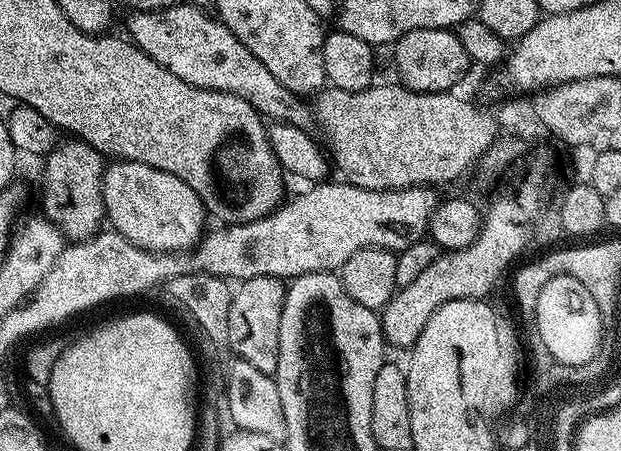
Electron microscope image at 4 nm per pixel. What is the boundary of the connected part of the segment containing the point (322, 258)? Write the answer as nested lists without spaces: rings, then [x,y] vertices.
[[[317,183],[309,189],[306,193],[301,193],[298,195],[294,201],[286,200],[284,204],[273,210],[272,213],[268,213],[265,217],[260,217],[254,221],[248,221],[247,223],[239,223],[234,225],[232,223],[222,224],[221,229],[213,229],[204,234],[197,244],[190,249],[175,250],[173,252],[157,252],[155,250],[143,250],[131,243],[124,237],[123,234],[116,231],[98,231],[93,234],[92,237],[88,237],[86,241],[74,241],[72,243],[66,244],[65,249],[59,255],[59,259],[55,259],[55,265],[63,265],[63,269],[57,268],[57,273],[59,271],[65,271],[67,275],[69,273],[75,273],[73,269],[83,269],[79,271],[79,283],[87,283],[87,287],[91,289],[91,285],[95,285],[95,289],[107,289],[107,295],[116,295],[118,299],[124,299],[124,297],[133,297],[136,293],[145,293],[148,289],[153,289],[156,285],[164,286],[171,279],[179,279],[179,275],[195,275],[196,273],[206,273],[207,275],[217,276],[224,279],[232,279],[234,277],[234,282],[240,283],[246,281],[247,279],[255,279],[259,275],[271,275],[272,277],[280,277],[282,279],[292,279],[295,277],[302,277],[308,273],[323,273],[326,271],[337,271],[340,270],[342,263],[347,259],[351,259],[351,255],[355,255],[355,251],[360,249],[388,249],[390,251],[400,251],[406,249],[411,243],[422,240],[426,236],[429,220],[433,217],[433,211],[437,208],[439,204],[439,196],[437,197],[438,190],[433,187],[426,187],[423,185],[416,185],[410,189],[364,189],[358,185],[350,185],[348,183],[340,183],[341,185],[329,185],[330,183]]]

